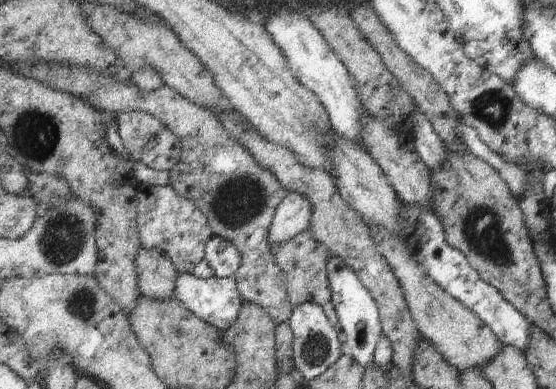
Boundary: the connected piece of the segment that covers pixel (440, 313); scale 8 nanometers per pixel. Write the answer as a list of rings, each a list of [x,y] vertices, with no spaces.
[[[379,225],[369,226],[369,234],[379,252],[384,256],[398,284],[402,285],[408,309],[420,334],[431,341],[437,352],[459,372],[469,367],[479,367],[493,360],[503,348],[503,344],[493,331],[459,300],[449,296],[438,284],[429,278],[413,256],[411,248],[401,237]]]

